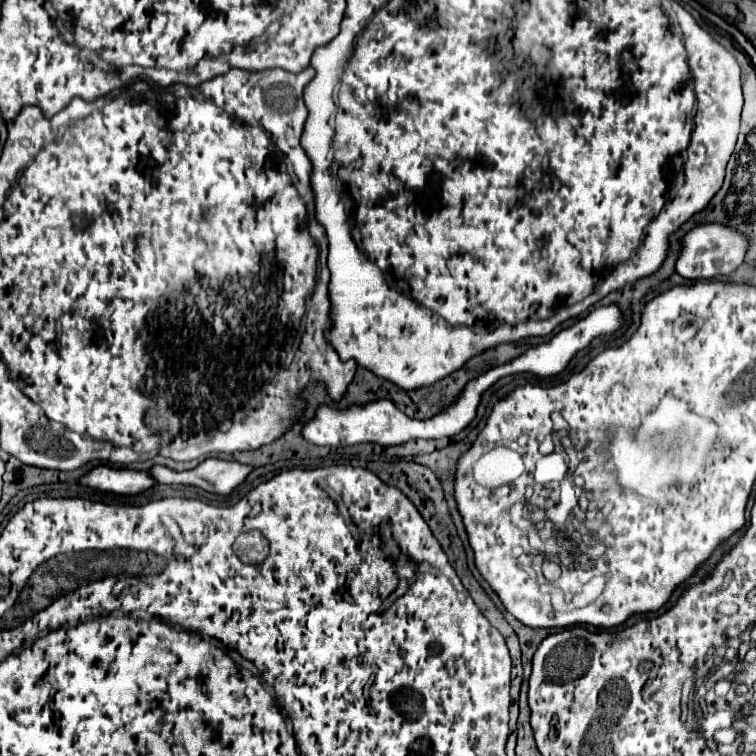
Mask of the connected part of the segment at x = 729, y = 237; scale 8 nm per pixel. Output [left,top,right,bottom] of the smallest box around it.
[676,225,748,279]

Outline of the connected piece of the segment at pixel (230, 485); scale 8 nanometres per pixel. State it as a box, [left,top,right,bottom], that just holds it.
[148,459,250,495]

